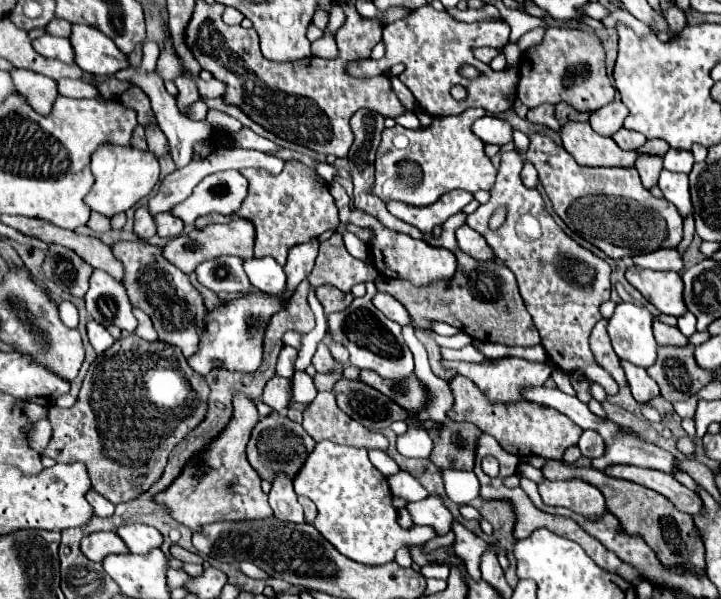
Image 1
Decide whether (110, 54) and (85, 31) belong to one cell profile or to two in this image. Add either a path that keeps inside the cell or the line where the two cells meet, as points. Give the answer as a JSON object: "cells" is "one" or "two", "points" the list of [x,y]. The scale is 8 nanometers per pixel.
{"cells":"one","points":[[109,48]]}

